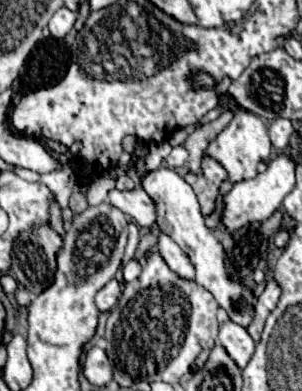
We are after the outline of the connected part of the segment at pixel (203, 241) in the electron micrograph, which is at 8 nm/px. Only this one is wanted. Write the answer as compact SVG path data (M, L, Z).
M157 169L153 173L143 175L143 189L149 193L149 197L157 205L159 229L171 235L171 238L189 256L196 272L195 281L203 285L207 291L211 291L211 295L227 311L231 321L239 323L241 327L249 327L253 323L253 313L255 313L255 293L253 289L247 289L243 283L235 281L229 275L225 261L223 261L225 249L221 241L215 237L215 233L205 225L205 219L199 209L193 189L173 169Z

